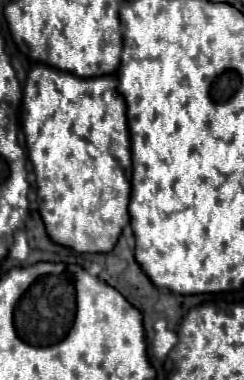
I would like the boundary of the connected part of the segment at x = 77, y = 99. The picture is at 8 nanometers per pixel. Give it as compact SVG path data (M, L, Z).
M38 64L24 82L22 132L26 136L28 158L36 174L38 212L52 242L76 252L110 252L122 228L128 224L130 180L130 134L126 128L126 104L118 94L116 76L78 78L68 72Z

